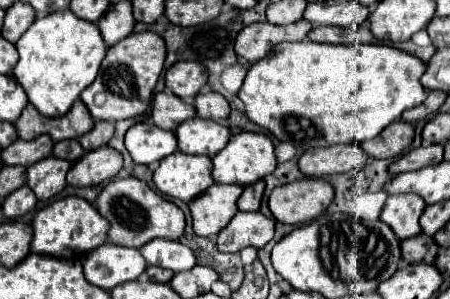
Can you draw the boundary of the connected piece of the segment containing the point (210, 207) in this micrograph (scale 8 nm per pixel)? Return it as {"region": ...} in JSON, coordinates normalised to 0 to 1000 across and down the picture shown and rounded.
{"region":[[[471,615],[453,649],[422,669],[422,709],[431,736],[431,776],[440,789],[484,783],[529,709],[524,669],[538,649],[538,622],[524,615]]]}

